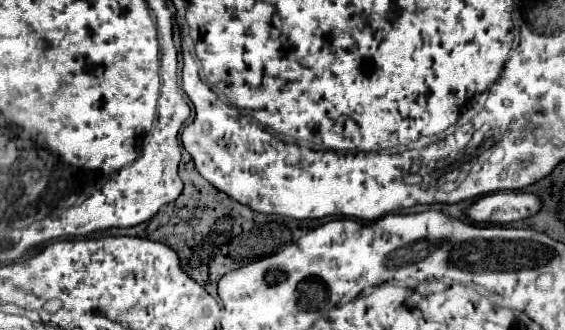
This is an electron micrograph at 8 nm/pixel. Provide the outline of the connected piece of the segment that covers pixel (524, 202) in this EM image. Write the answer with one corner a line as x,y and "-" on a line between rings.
491,193
477,199
469,209
467,215
477,223
493,223
505,225
527,219
541,209
541,197
535,193

